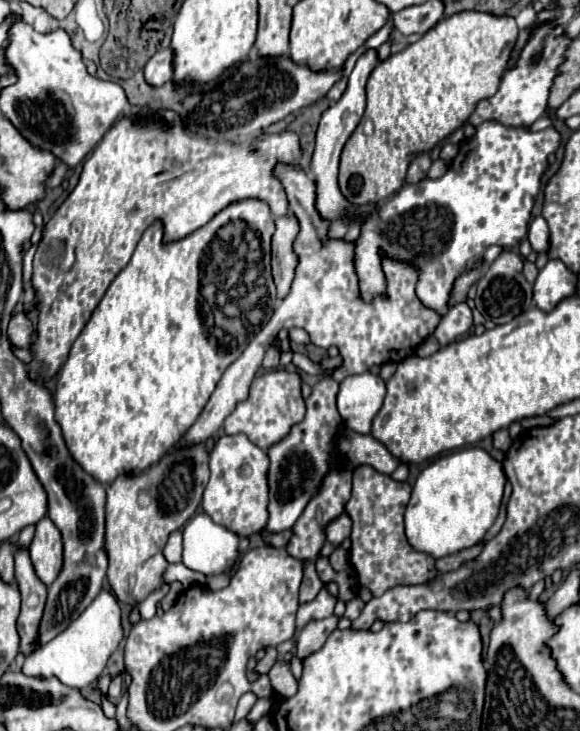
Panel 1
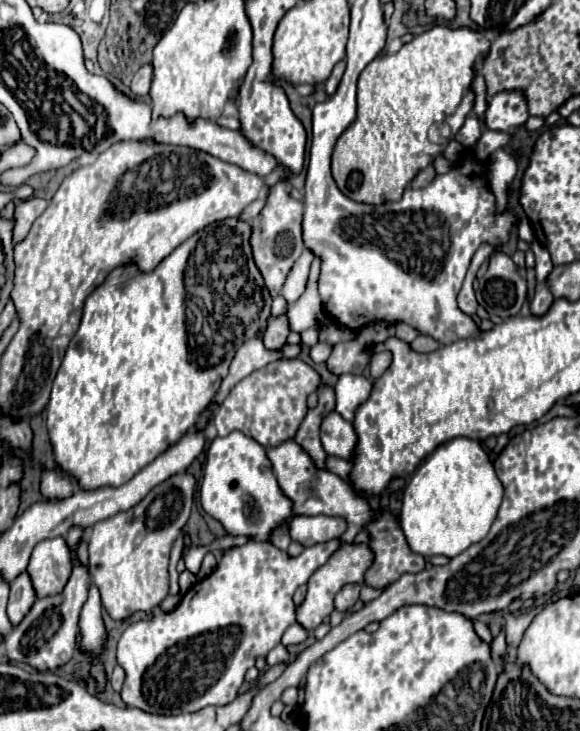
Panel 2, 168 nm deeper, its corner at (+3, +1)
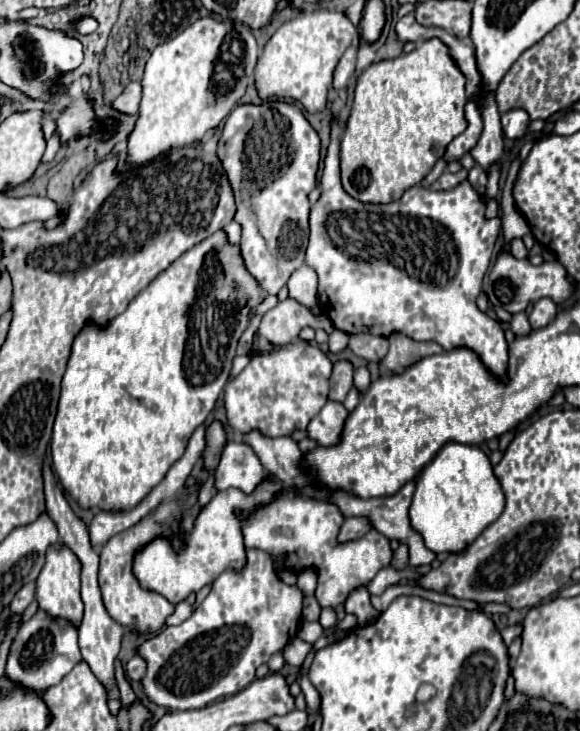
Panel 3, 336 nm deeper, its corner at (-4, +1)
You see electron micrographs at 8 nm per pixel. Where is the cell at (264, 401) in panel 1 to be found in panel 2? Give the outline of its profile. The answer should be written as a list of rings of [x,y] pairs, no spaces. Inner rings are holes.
[[[284,358],[278,362],[270,362],[268,366],[240,380],[230,390],[220,410],[214,414],[214,426],[218,430],[218,436],[228,436],[232,430],[238,430],[254,438],[266,450],[292,440],[300,422],[308,412],[306,398],[310,392],[318,388],[318,384],[320,376],[316,374],[316,370],[304,364],[300,358],[294,360]]]

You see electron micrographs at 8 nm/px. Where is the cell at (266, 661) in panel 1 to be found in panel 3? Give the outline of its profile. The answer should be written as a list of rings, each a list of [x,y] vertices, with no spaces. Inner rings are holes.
[[[293,638],[293,640],[283,648],[285,662],[287,662],[289,666],[301,666],[303,660],[305,660],[305,656],[311,652],[311,648],[313,648],[313,644],[303,642],[303,640],[299,640],[299,638]]]

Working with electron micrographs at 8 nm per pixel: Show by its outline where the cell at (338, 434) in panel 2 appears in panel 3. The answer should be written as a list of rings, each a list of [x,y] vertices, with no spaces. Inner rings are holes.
[[[329,400],[321,408],[321,412],[315,418],[311,418],[311,422],[307,424],[307,436],[321,446],[337,444],[347,416],[349,416],[349,412],[345,410],[345,406],[341,402]]]

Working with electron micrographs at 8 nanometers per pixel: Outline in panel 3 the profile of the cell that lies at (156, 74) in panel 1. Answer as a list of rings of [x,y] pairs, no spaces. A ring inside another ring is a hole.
[[[131,82],[113,102],[111,102],[111,108],[121,112],[121,114],[137,114],[137,108],[139,108],[139,102],[141,102],[141,84],[139,82]]]

